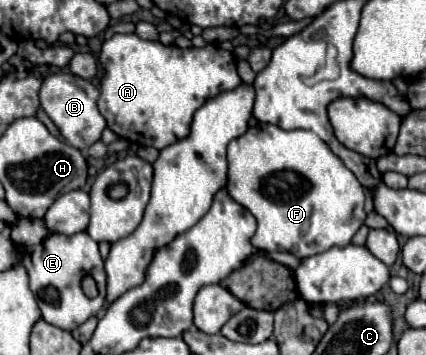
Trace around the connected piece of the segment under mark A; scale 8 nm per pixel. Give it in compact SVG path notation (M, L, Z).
M114 34L104 42L100 52L102 66L102 82L100 82L100 98L98 108L108 122L108 128L116 132L120 138L136 142L140 146L154 146L158 150L186 138L190 134L190 124L194 112L212 96L232 90L240 84L240 76L236 72L236 60L232 52L218 48L216 44L208 44L204 48L178 48L164 46L160 42L142 40L136 34Z

